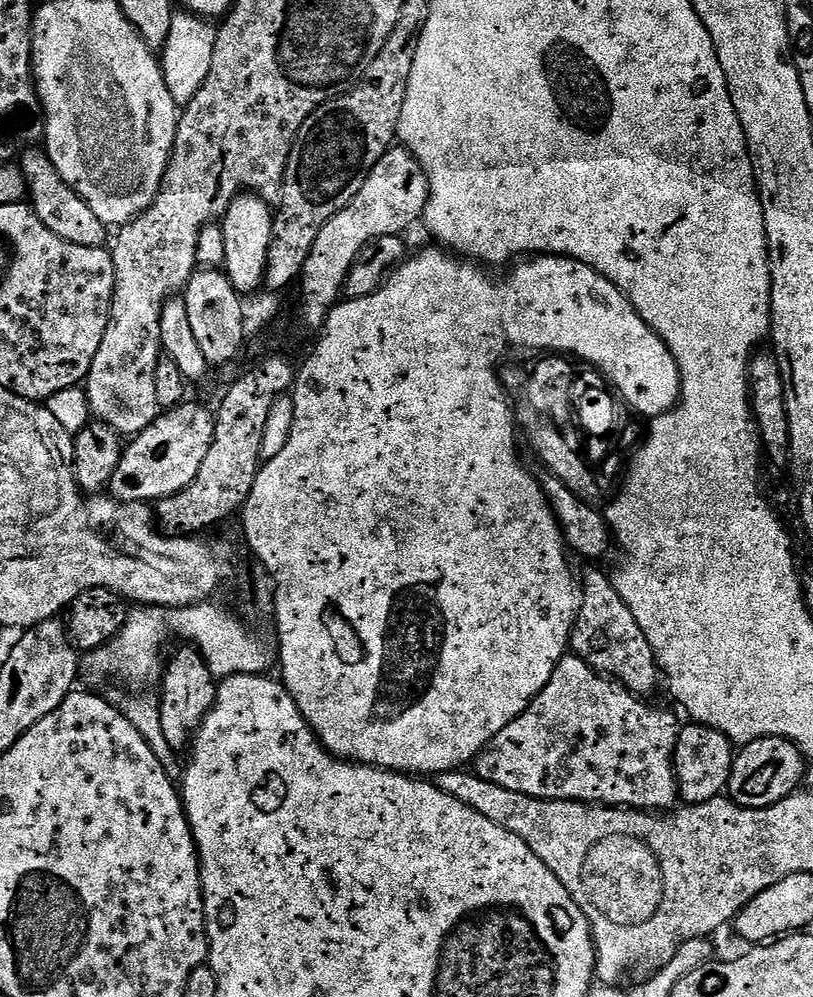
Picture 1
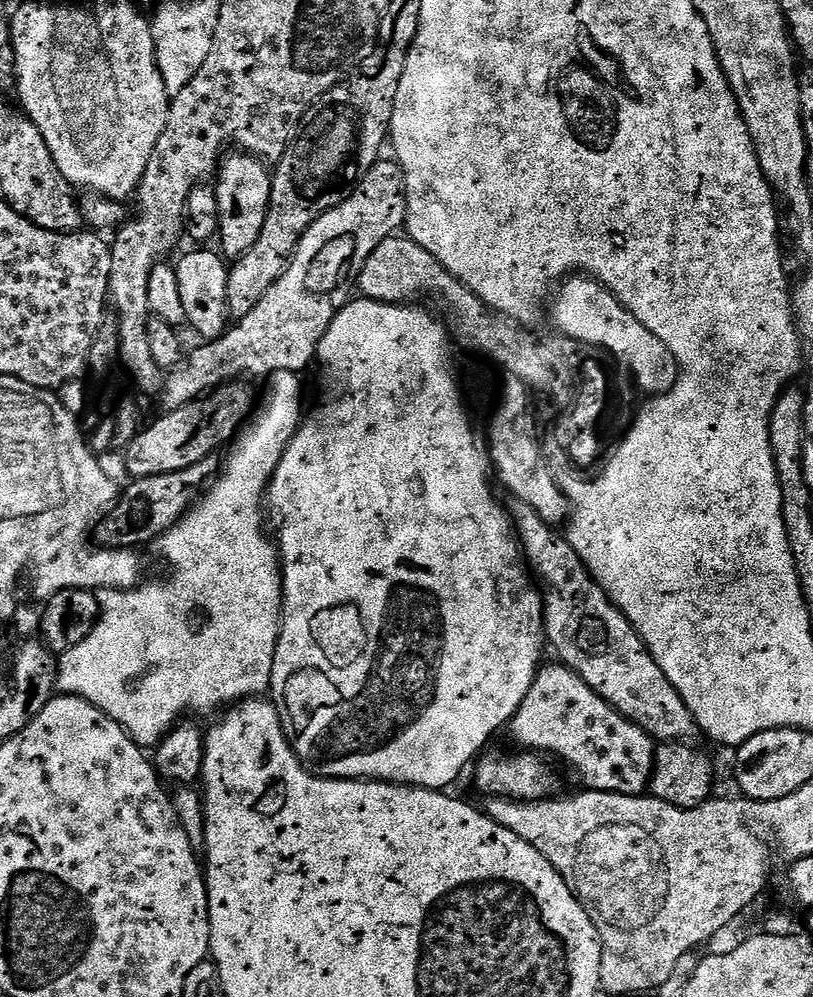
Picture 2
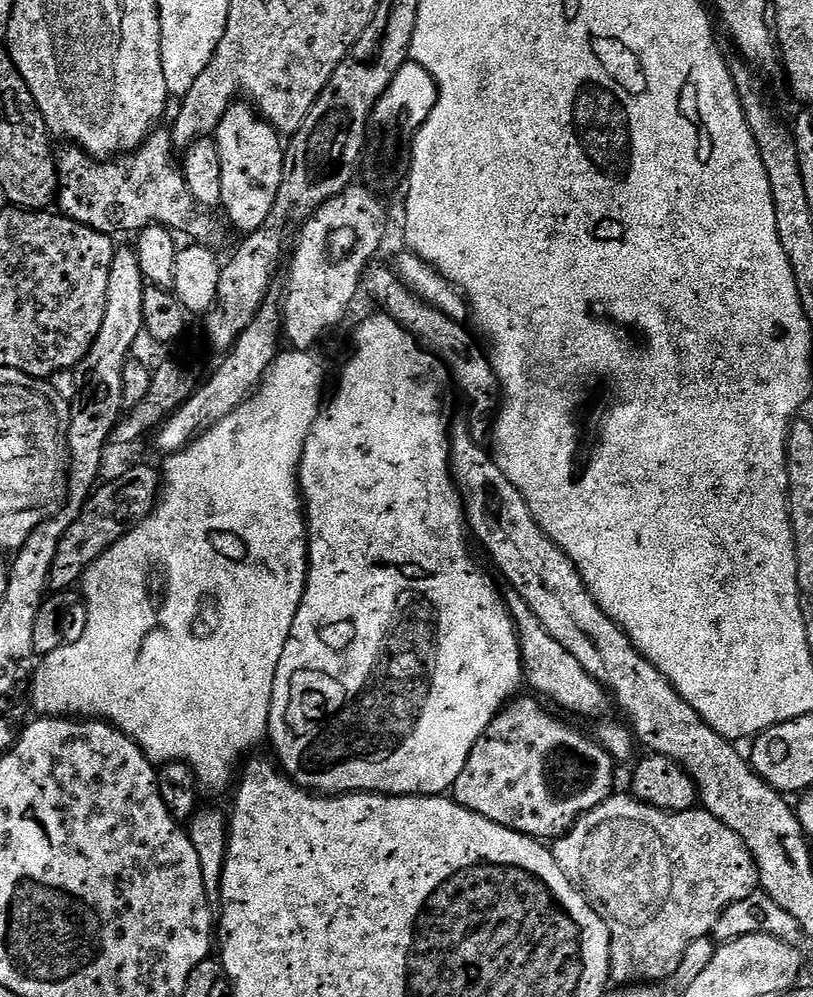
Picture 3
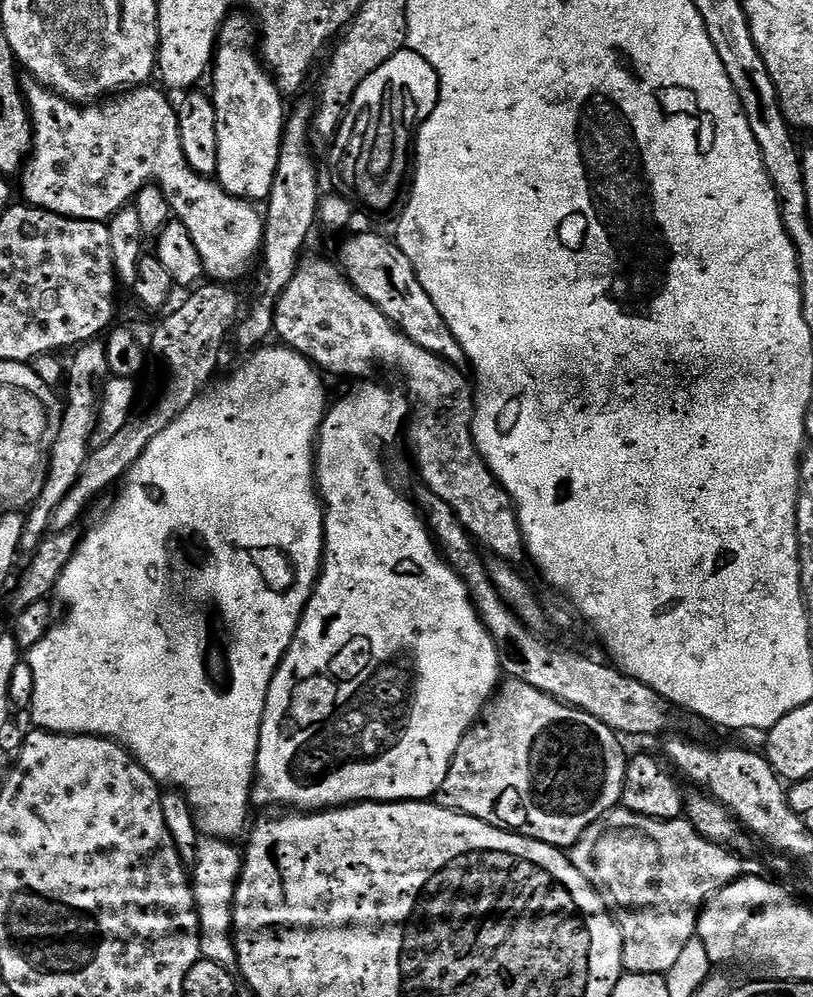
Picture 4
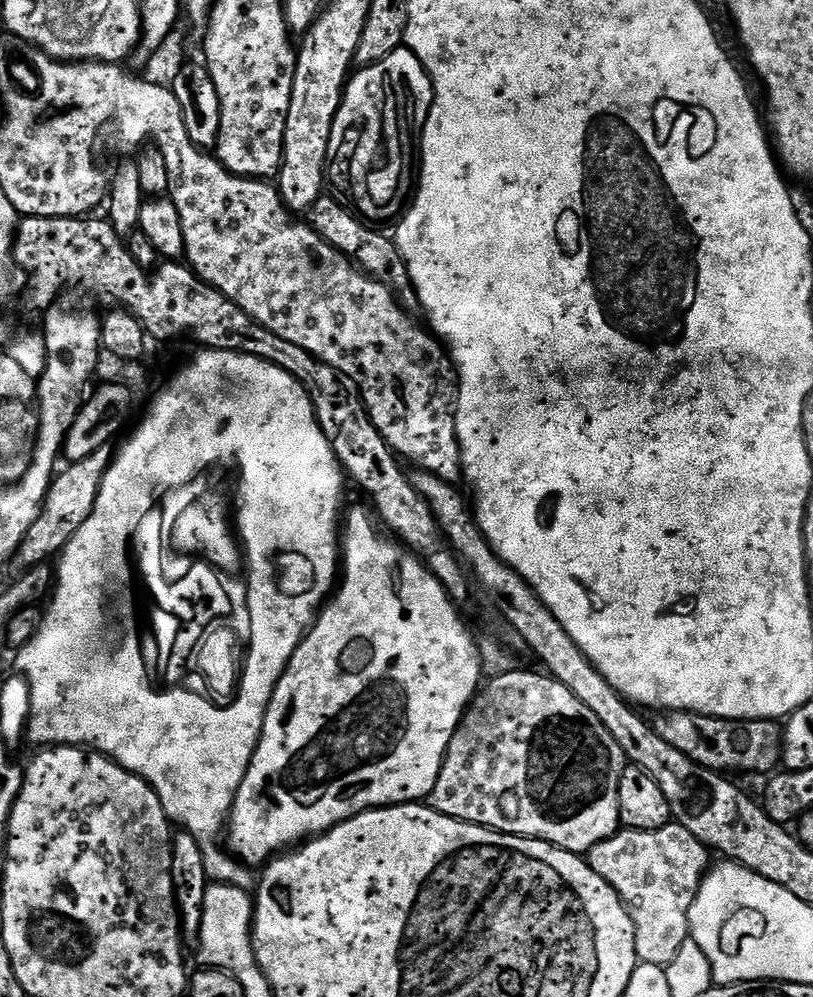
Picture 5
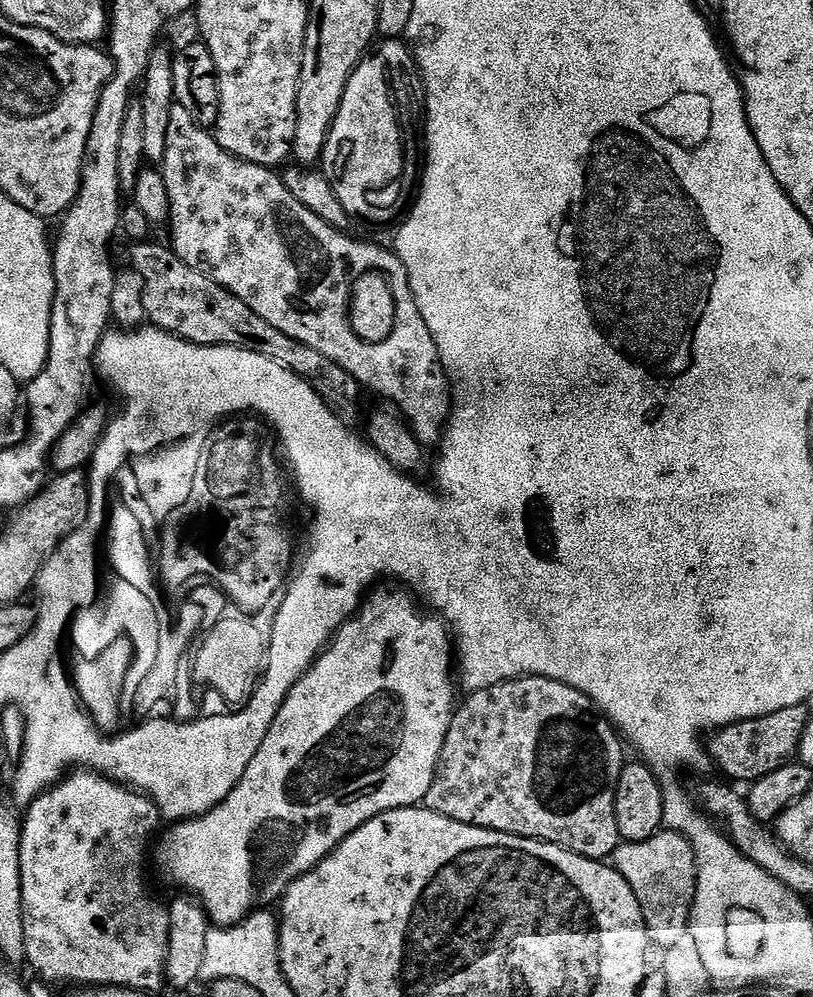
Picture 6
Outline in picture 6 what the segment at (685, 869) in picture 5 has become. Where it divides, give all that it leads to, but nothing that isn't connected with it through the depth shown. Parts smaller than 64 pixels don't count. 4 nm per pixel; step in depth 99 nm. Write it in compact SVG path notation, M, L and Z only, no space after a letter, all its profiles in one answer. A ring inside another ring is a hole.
M662 830L654 838L646 838L646 842L620 843L610 860L616 871L622 874L622 878L626 878L630 890L634 890L638 898L640 909L644 911L644 924L648 927L649 941L655 947L657 944L660 950L678 946L680 939L689 935L692 903L696 897L696 855L688 839L681 832Z

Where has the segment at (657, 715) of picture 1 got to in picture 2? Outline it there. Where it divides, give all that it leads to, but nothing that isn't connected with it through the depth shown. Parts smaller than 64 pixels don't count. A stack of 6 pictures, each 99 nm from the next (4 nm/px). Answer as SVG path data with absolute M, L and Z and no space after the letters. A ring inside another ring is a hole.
M559 662L547 664L537 671L522 706L510 721L512 736L520 743L517 745L565 760L580 775L585 789L623 796L645 795L652 782L657 741L594 694L577 672Z

